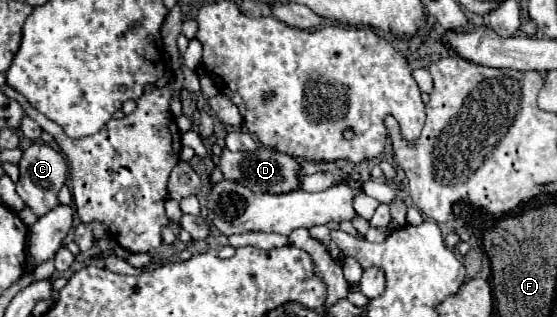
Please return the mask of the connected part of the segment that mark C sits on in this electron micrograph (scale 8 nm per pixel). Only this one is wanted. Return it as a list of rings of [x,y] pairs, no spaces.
[[[33,142],[19,160],[19,182],[17,182],[17,194],[23,198],[23,202],[37,214],[43,216],[55,206],[59,206],[59,190],[67,180],[67,162],[59,150],[45,142]]]

